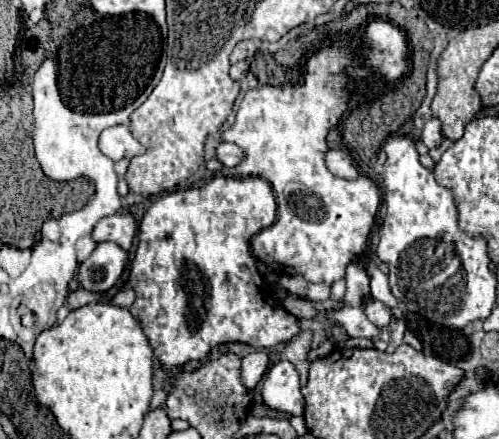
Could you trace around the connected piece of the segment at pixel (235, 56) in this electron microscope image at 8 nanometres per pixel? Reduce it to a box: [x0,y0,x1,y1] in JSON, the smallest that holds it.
[231,40,259,64]

